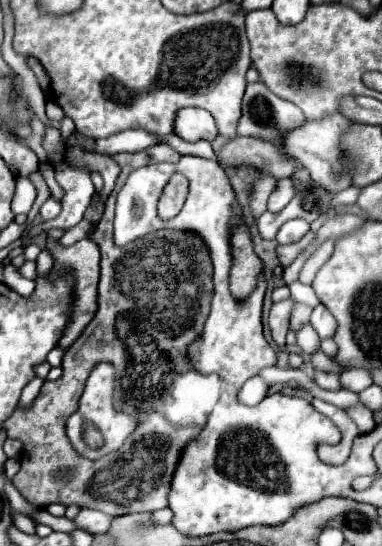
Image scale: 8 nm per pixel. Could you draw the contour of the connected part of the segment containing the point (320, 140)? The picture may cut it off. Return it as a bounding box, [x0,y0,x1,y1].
[282,114,352,194]

